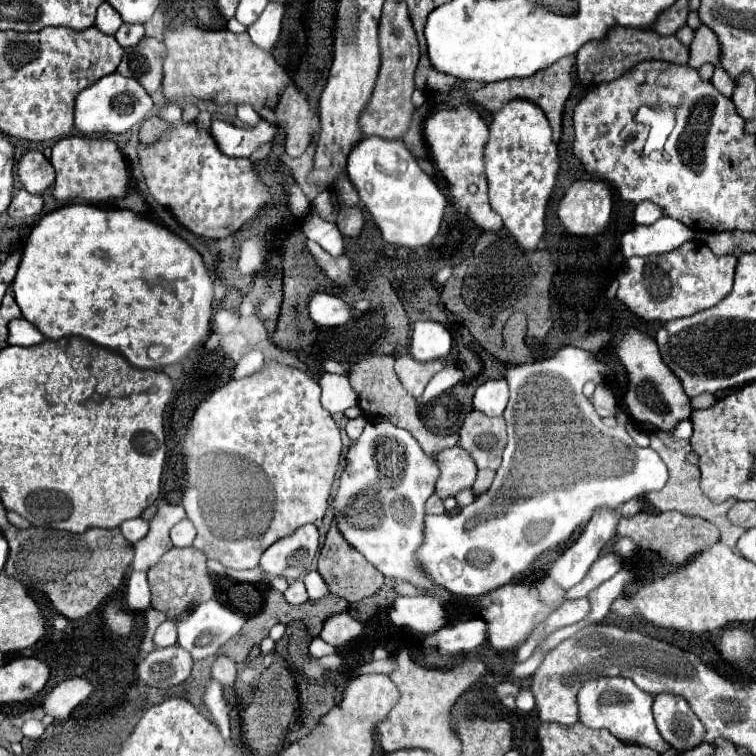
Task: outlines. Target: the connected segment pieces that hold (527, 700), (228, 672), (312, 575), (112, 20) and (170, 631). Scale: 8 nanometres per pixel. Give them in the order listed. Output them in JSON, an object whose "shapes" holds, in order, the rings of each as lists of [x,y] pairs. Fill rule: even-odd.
{"shapes":[[[[522,687],[520,693],[518,693],[518,697],[516,697],[515,703],[520,711],[532,711],[534,709],[534,695],[532,695],[532,691],[526,689],[526,687]]],[[[218,655],[212,663],[212,677],[218,679],[224,687],[232,687],[236,681],[236,663],[226,655]]],[[[310,571],[306,577],[304,577],[304,583],[306,583],[306,590],[308,591],[309,599],[322,599],[324,595],[328,595],[328,585],[324,585],[324,579],[318,571]]],[[[102,3],[98,7],[98,15],[96,15],[96,27],[102,31],[102,33],[108,33],[108,35],[114,35],[120,25],[124,21],[120,19],[120,15],[116,15],[116,11],[112,11],[112,7],[108,3]]],[[[166,619],[164,623],[160,623],[160,627],[154,633],[154,645],[156,647],[172,647],[172,645],[176,645],[176,641],[178,641],[176,625],[170,619]]]]}

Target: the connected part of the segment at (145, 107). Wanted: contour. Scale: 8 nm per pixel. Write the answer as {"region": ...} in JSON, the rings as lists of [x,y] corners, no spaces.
{"region":[[[114,71],[110,75],[104,75],[94,85],[82,89],[76,95],[76,101],[74,101],[74,125],[84,135],[126,133],[136,123],[142,123],[148,117],[148,113],[152,111],[152,107],[154,107],[154,103],[150,99],[150,95],[144,91],[144,87],[136,79],[124,77],[124,75]]]}

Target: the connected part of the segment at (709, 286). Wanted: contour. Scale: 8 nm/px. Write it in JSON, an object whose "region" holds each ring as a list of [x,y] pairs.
{"region":[[[688,241],[670,253],[656,255],[654,259],[632,257],[626,261],[626,271],[618,277],[618,299],[626,303],[634,315],[646,321],[688,317],[714,307],[732,291],[736,261],[734,255],[716,257],[702,241]]]}

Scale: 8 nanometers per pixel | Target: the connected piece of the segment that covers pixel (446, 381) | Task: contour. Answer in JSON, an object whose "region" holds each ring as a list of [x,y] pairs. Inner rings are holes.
{"region":[[[446,365],[442,371],[438,371],[434,375],[434,379],[426,385],[426,391],[422,395],[422,403],[428,403],[430,399],[436,399],[440,393],[444,393],[446,389],[454,387],[458,381],[462,379],[462,369],[458,369],[456,365]]]}

